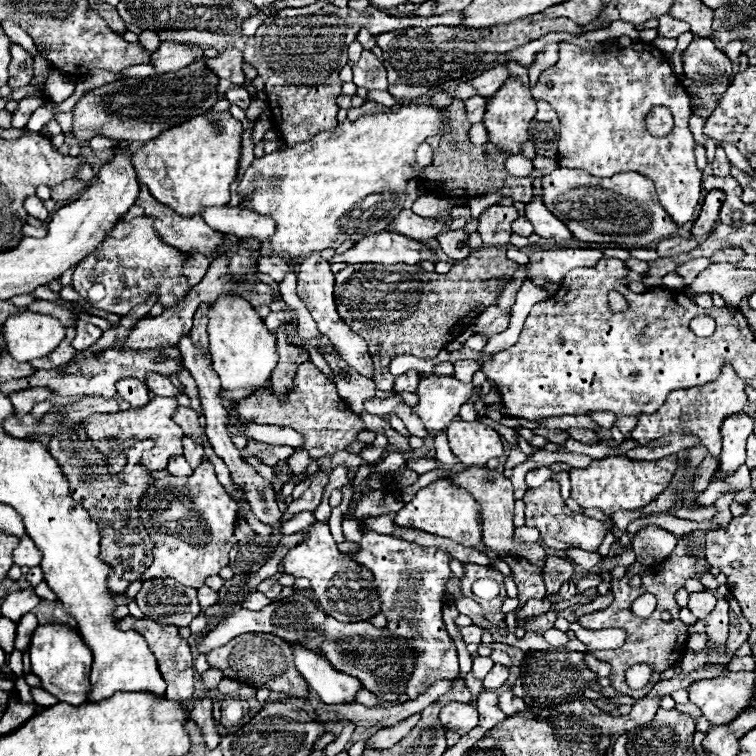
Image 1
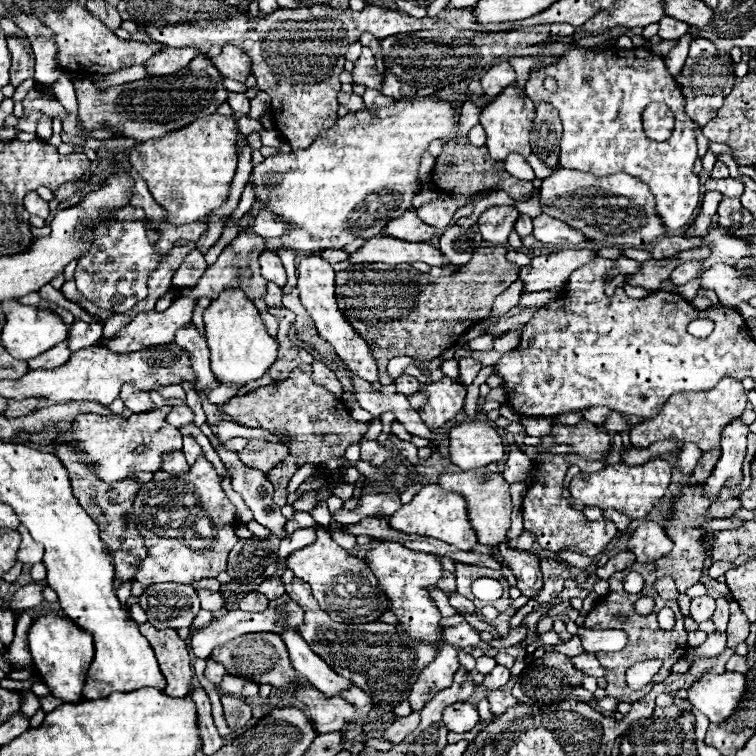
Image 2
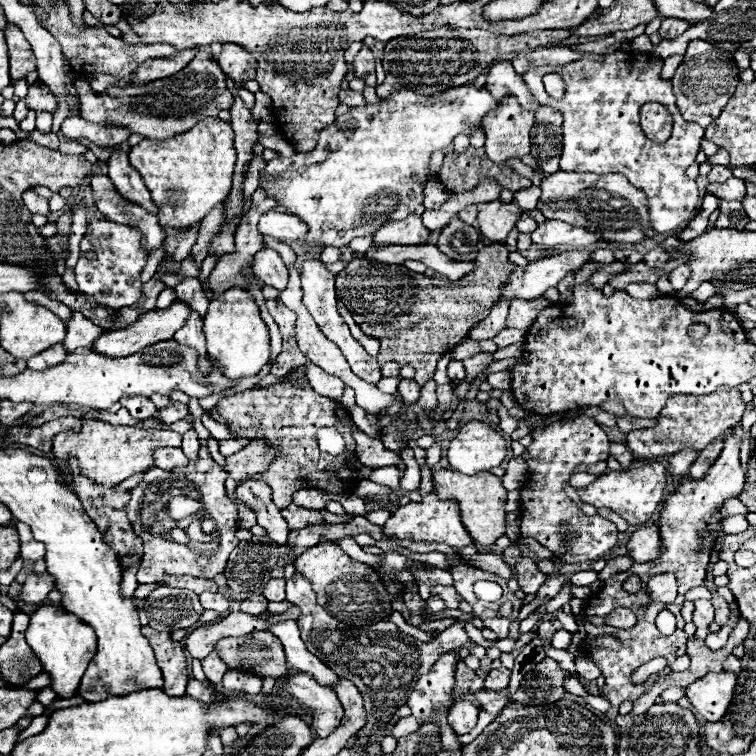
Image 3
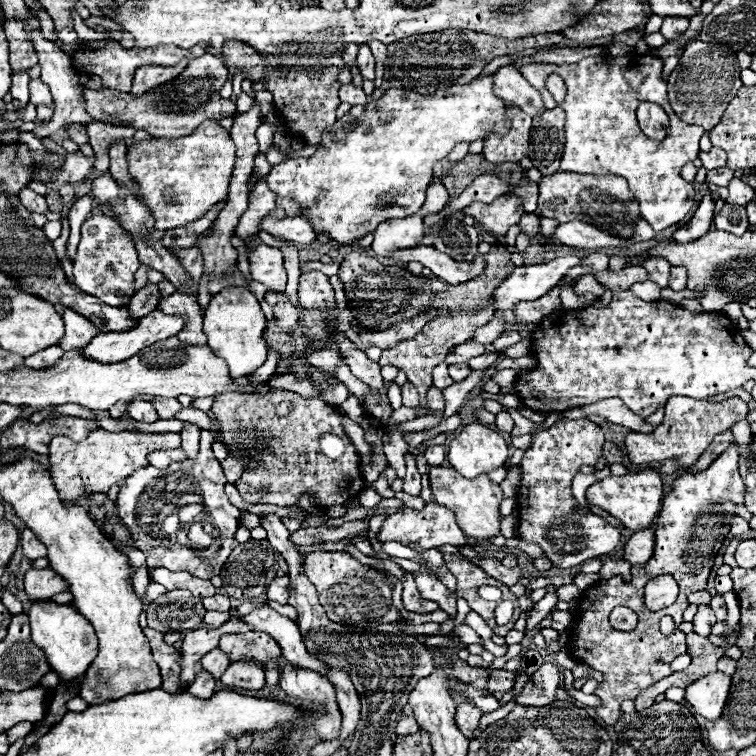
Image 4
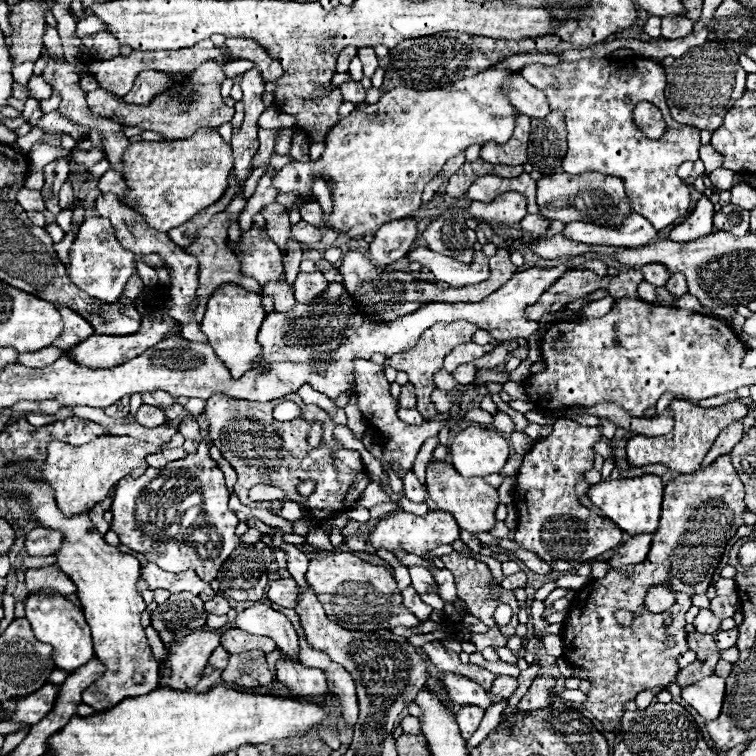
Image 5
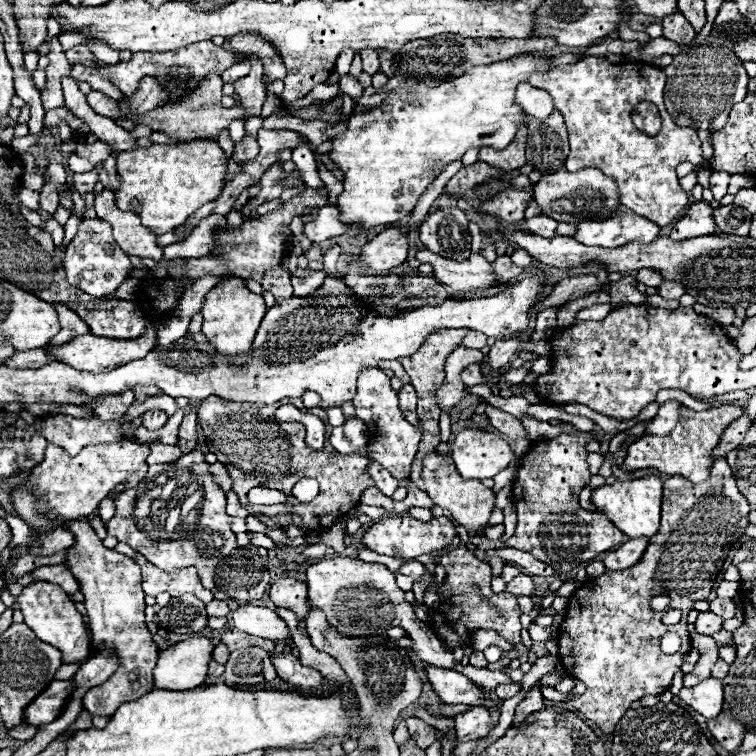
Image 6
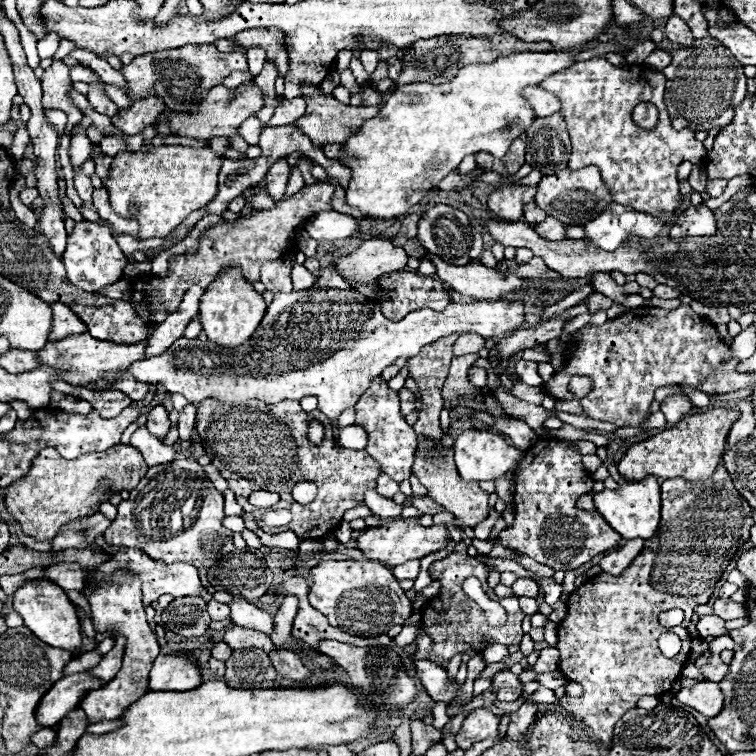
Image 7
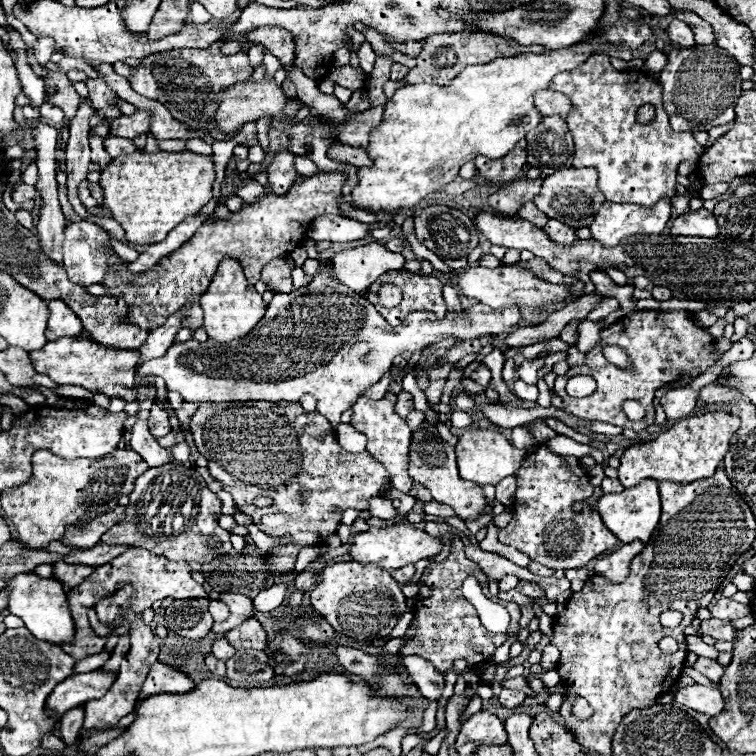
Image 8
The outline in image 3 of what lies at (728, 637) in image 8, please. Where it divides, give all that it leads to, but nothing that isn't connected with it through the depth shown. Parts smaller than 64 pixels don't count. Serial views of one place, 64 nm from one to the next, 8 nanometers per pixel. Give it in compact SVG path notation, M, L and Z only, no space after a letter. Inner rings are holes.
M696 600L694 606L696 606L696 610L694 610L692 622L696 624L696 636L704 640L710 634L708 626L714 622L714 608L712 608L710 600Z

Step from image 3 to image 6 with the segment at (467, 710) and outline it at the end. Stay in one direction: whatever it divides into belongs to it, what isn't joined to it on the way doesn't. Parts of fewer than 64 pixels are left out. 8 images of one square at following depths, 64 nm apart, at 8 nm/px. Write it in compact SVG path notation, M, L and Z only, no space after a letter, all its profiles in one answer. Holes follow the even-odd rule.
M474 706L472 710L456 716L456 738L458 742L470 742L482 738L490 730L490 712L484 706Z

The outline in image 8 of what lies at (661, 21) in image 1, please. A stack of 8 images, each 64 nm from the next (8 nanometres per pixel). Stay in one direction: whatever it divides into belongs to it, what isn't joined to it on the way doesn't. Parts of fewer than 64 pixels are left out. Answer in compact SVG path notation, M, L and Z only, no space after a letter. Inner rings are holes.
M672 20L672 24L668 26L668 38L674 44L680 44L682 48L692 48L696 44L690 26L686 22L682 22L682 20Z

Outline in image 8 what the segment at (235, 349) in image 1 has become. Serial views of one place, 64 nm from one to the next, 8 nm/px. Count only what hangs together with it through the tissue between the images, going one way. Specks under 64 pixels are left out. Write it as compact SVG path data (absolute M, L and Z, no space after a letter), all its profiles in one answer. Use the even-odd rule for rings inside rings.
M224 258L208 286L208 290L200 298L200 306L204 310L204 328L212 340L218 342L230 342L236 338L246 336L258 320L262 320L266 312L266 304L262 300L262 294L254 290L252 284L246 282L242 266L230 258Z

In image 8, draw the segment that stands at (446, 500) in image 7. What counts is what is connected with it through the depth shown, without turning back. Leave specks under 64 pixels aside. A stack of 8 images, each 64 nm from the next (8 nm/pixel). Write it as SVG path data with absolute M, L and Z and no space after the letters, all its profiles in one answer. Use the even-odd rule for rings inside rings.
M416 428L416 430L412 430L412 444L410 444L408 456L410 456L410 462L408 462L410 478L414 482L420 482L424 488L428 488L436 502L454 508L458 518L462 518L462 520L472 520L472 518L480 516L480 512L486 506L484 492L478 484L470 484L468 480L462 480L458 476L454 446L446 444L440 438L440 434L436 432L436 428Z

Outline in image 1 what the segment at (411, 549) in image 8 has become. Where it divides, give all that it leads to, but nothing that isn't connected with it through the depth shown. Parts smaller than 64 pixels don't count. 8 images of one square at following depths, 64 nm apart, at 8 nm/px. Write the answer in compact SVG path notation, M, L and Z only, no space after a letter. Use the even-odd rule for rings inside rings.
M436 480L426 488L422 488L408 504L404 504L402 510L398 510L394 522L404 528L414 528L414 530L422 530L442 538L450 538L456 544L462 544L468 548L474 548L482 538L480 512L478 512L476 500L464 488L452 486L448 480Z

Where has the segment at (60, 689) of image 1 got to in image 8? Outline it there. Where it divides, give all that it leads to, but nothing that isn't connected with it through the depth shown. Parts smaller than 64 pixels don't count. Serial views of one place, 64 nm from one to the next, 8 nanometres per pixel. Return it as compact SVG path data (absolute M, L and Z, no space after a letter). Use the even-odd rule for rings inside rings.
M34 572L16 574L10 580L10 594L8 594L8 610L10 614L24 620L26 628L38 636L40 640L48 640L52 644L70 642L74 636L74 622L66 604L64 588L54 578L40 578Z

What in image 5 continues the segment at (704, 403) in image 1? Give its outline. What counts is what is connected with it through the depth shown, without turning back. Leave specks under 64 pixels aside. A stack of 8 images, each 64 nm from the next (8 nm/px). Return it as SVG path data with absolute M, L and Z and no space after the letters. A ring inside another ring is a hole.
M674 400L670 404L674 412L674 430L666 436L634 436L626 444L628 452L628 464L632 468L640 468L646 464L664 464L668 470L678 472L678 474L696 474L702 468L702 460L714 440L718 438L720 430L726 428L728 424L742 420L748 414L748 406L742 404L740 400L716 406L716 408L698 408L690 404L688 400Z

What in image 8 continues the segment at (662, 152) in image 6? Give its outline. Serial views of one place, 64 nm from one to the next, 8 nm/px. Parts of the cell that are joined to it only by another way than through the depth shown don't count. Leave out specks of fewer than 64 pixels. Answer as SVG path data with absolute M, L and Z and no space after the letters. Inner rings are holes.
M594 54L586 60L586 64L578 66L574 72L562 72L558 74L552 84L552 90L562 92L568 96L574 104L574 110L566 118L568 128L574 136L574 168L596 168L598 172L598 188L610 202L620 204L642 204L646 208L652 208L656 200L662 196L674 198L674 184L676 184L676 170L682 160L698 162L698 156L702 156L704 148L694 140L690 132L674 132L670 128L668 116L662 108L662 88L658 88L658 80L648 76L642 70L626 70L618 72L610 66L610 56L606 54ZM644 104L656 106L656 116L650 124L640 124L636 120L638 108Z

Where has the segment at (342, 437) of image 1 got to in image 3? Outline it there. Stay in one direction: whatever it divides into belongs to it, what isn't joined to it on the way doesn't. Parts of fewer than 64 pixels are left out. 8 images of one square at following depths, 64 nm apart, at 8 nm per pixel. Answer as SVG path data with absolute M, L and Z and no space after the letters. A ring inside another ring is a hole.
M276 384L268 388L230 394L216 404L216 412L230 428L232 438L266 440L270 446L276 448L276 458L272 460L272 466L262 474L254 474L254 478L266 480L272 486L272 502L278 508L288 508L288 504L292 504L294 492L302 488L322 490L324 494L334 496L352 494L356 490L358 478L354 476L354 470L348 462L356 448L348 428L352 420L340 402L316 394L312 388L300 390L294 386ZM324 426L332 426L340 434L344 434L348 448L342 456L330 456L318 450L316 432Z

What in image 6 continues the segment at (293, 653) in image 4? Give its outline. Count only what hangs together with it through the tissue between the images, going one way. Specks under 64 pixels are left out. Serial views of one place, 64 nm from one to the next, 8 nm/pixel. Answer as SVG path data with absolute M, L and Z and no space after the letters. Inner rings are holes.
M240 604L232 612L232 620L234 620L234 626L240 628L242 632L250 632L254 636L268 638L274 642L276 640L290 642L286 622L270 608L254 606L254 604Z

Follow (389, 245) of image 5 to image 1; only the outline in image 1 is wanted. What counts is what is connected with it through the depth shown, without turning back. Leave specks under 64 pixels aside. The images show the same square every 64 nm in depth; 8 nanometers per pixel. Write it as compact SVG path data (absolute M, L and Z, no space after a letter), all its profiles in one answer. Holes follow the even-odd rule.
M402 210L396 220L394 220L394 232L408 236L412 240L430 240L436 238L440 232L444 232L444 228L450 224L450 220L446 224L440 224L436 220L428 220L428 218L420 218L416 216L412 210Z

